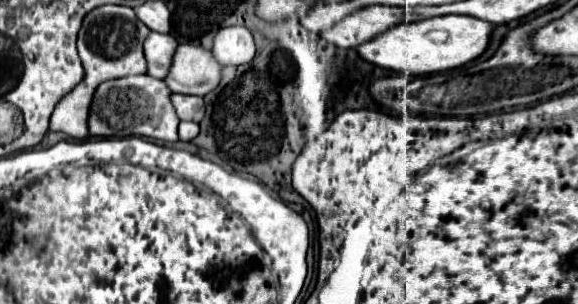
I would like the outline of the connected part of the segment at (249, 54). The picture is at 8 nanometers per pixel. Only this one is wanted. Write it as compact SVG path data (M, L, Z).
M228 26L216 34L212 52L222 66L248 64L256 54L254 38L244 26Z

